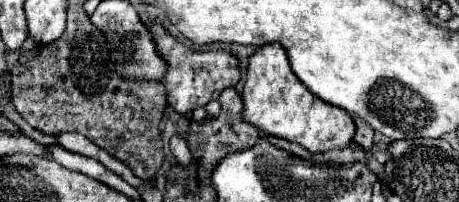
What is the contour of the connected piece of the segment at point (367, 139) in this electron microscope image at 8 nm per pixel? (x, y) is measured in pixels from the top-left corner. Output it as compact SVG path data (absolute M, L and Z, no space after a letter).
M353 117L353 119L355 119L355 125L357 125L357 133L355 133L353 141L355 141L357 145L361 145L363 149L371 149L371 147L373 147L375 131L373 131L363 119L359 119L359 117Z

